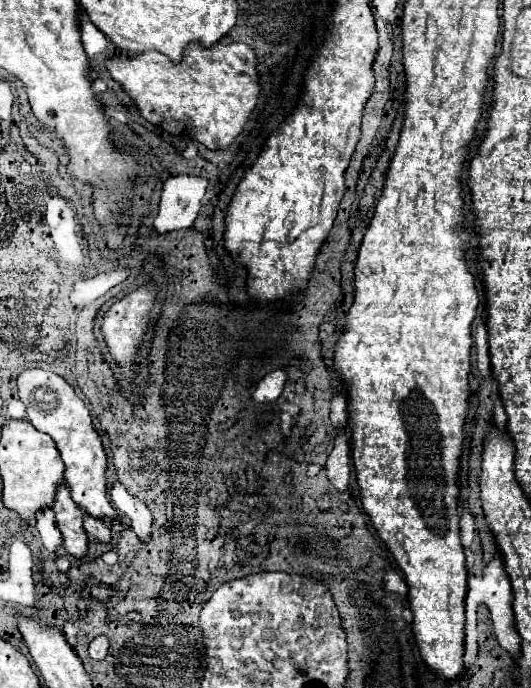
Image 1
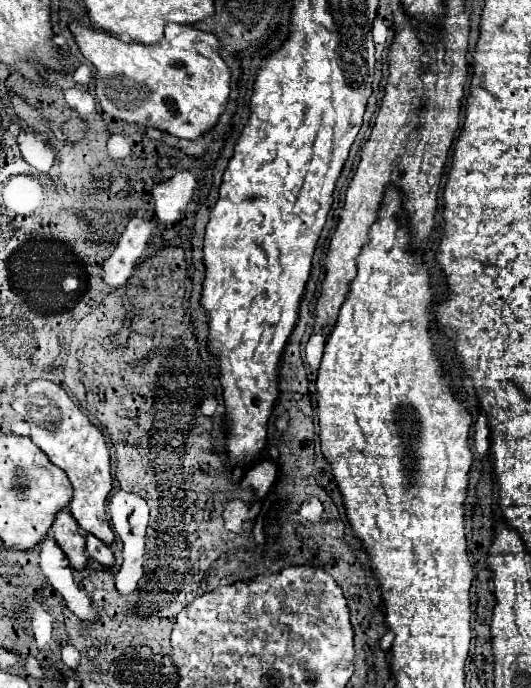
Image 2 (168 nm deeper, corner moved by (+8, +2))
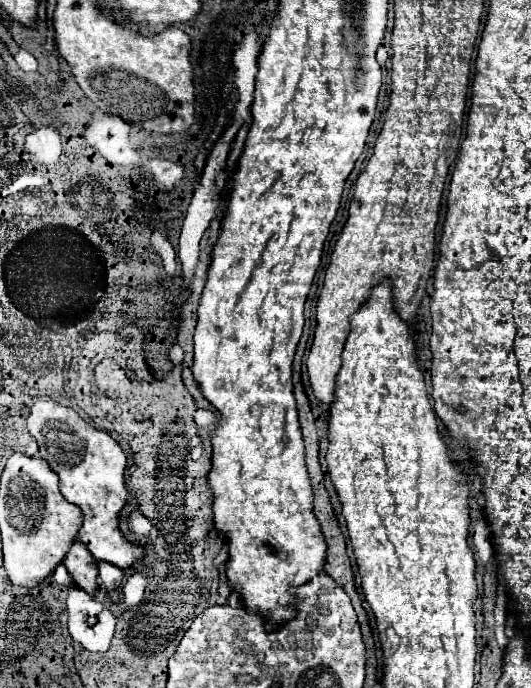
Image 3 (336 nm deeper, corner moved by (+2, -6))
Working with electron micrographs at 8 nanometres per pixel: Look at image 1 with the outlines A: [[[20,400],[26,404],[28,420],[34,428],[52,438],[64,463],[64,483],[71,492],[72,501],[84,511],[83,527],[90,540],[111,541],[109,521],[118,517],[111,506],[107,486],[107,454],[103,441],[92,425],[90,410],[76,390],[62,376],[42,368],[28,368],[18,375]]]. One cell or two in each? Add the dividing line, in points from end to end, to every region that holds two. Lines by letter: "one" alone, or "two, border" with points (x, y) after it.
A: two, border (84, 512), (97, 517), (109, 520)

